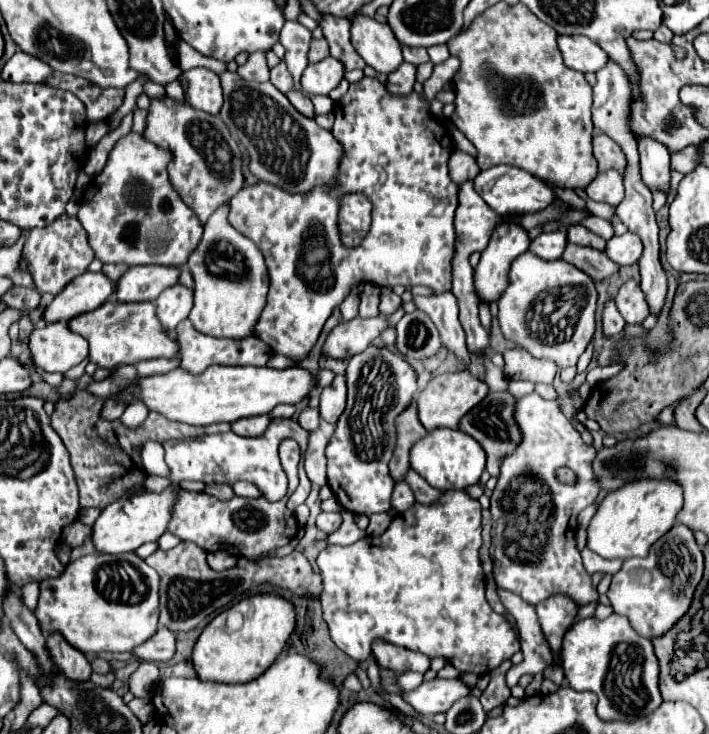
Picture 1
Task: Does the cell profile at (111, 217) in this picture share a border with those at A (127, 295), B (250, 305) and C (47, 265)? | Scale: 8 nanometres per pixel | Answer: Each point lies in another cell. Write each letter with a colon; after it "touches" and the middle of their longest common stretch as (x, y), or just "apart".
A: touches (156, 264)
B: touches (196, 244)
C: touches (87, 236)

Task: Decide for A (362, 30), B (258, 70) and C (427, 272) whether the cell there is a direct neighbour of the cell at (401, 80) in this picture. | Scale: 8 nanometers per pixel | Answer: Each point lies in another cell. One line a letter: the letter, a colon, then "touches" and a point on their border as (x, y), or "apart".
A: touches (396, 67)
B: apart
C: touches (396, 95)

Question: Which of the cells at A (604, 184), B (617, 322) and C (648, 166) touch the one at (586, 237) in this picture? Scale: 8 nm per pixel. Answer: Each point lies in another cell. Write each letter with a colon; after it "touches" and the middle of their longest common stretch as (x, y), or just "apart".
A: apart
B: apart
C: apart

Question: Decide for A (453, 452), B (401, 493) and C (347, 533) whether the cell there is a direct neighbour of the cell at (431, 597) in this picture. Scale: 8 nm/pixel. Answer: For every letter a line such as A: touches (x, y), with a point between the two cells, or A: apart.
A: touches (453, 489)
B: touches (403, 511)
C: touches (349, 544)

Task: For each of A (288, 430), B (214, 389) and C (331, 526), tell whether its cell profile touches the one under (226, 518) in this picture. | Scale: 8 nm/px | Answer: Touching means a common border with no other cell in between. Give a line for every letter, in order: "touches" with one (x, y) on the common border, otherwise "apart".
A: touches (286, 473)
B: apart
C: apart

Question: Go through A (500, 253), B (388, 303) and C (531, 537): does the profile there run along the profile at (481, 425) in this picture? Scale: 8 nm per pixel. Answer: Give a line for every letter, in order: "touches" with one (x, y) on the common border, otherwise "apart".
A: apart
B: apart
C: touches (519, 442)

